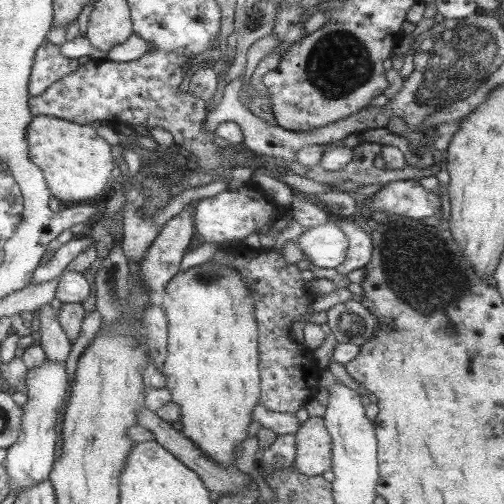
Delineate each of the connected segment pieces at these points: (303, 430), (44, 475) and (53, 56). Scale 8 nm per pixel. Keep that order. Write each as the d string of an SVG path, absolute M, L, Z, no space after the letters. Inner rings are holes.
M309 417L295 432L294 467L305 476L321 475L333 463L333 441L322 417Z
M46 358L45 362L35 368L27 370L25 376L26 402L21 407L21 426L19 436L11 446L5 449L4 464L7 470L7 480L11 482L11 492L15 497L27 486L35 486L47 479L54 468L53 454L55 453L55 423L66 389L69 387L65 362L55 362Z
M45 41L34 55L34 66L30 72L30 97L42 95L47 87L75 72L76 68L75 59L61 56L59 46Z

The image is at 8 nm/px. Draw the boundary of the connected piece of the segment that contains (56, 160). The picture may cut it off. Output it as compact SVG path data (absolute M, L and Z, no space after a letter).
M33 115L27 130L27 144L30 146L30 160L42 169L51 195L60 203L89 202L89 198L103 190L113 168L109 150L112 146L99 138L91 125L79 126L54 116Z

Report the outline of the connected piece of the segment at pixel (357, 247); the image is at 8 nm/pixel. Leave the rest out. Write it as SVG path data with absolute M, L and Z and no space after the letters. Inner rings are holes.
M332 217L335 225L341 229L349 242L347 244L346 257L343 263L334 269L339 274L349 274L351 270L361 268L369 262L372 254L372 243L370 235L363 231L359 226L351 222L351 218Z

